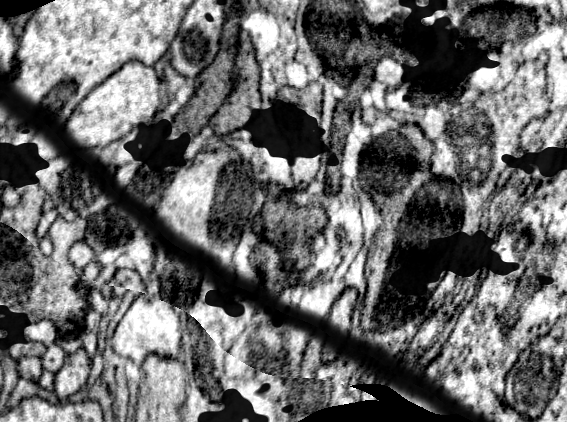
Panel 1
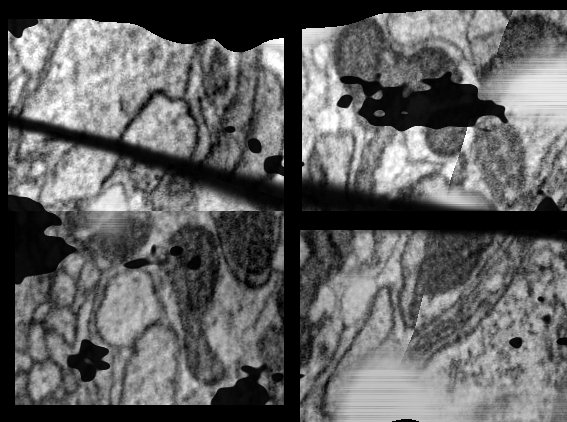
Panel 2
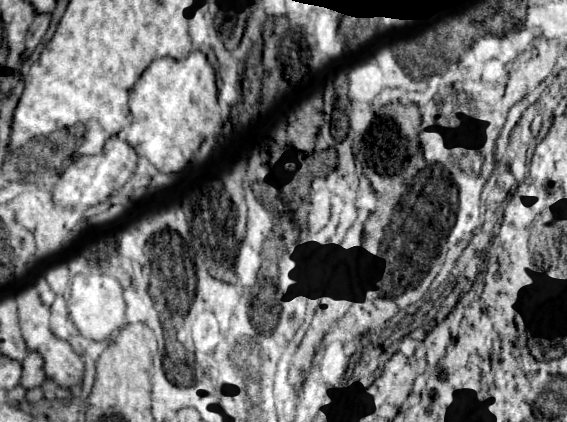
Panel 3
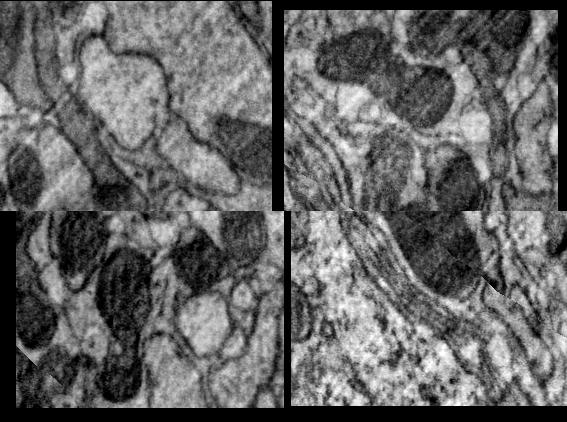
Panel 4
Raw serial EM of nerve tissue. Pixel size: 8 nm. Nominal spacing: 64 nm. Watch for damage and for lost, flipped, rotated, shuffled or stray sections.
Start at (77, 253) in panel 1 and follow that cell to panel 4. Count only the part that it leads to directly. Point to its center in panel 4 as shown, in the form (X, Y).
(241, 298)

